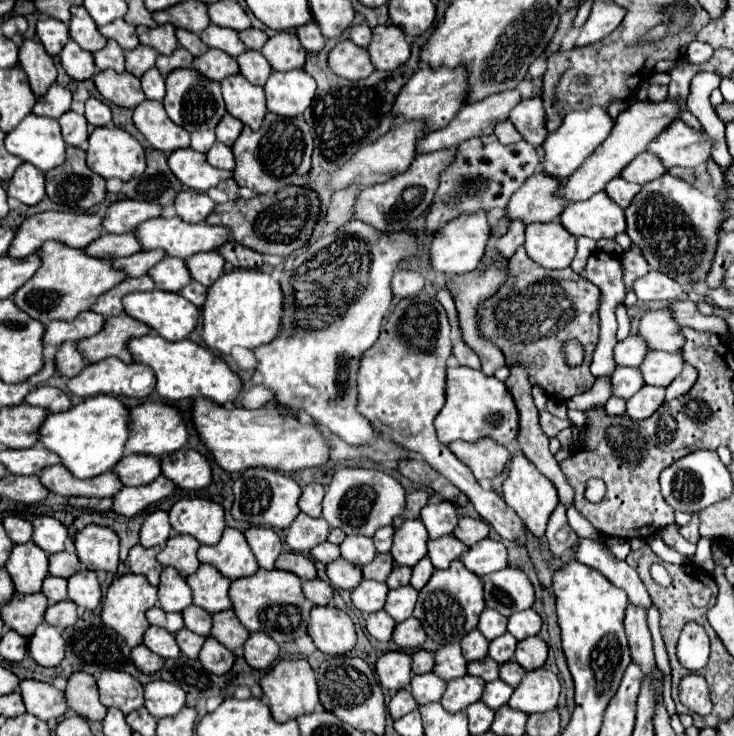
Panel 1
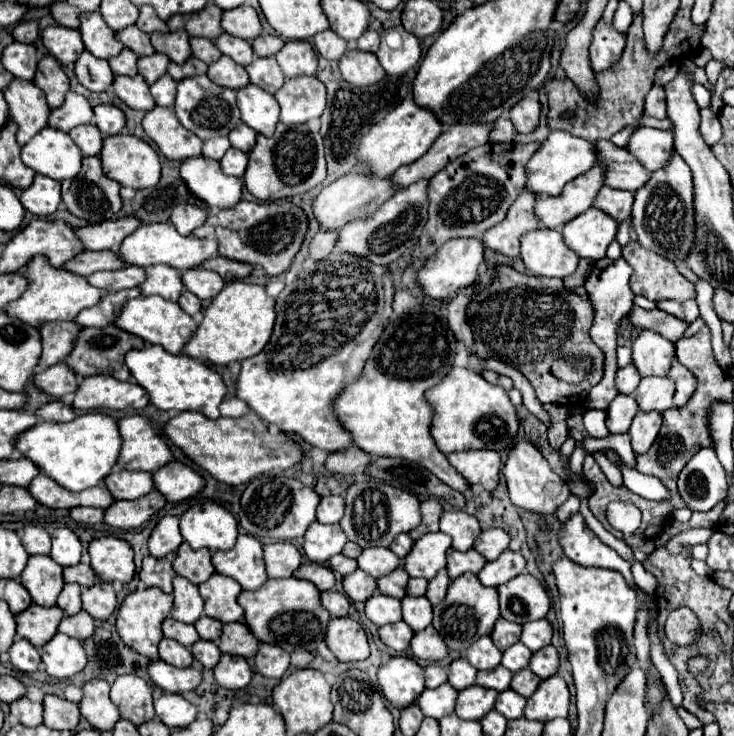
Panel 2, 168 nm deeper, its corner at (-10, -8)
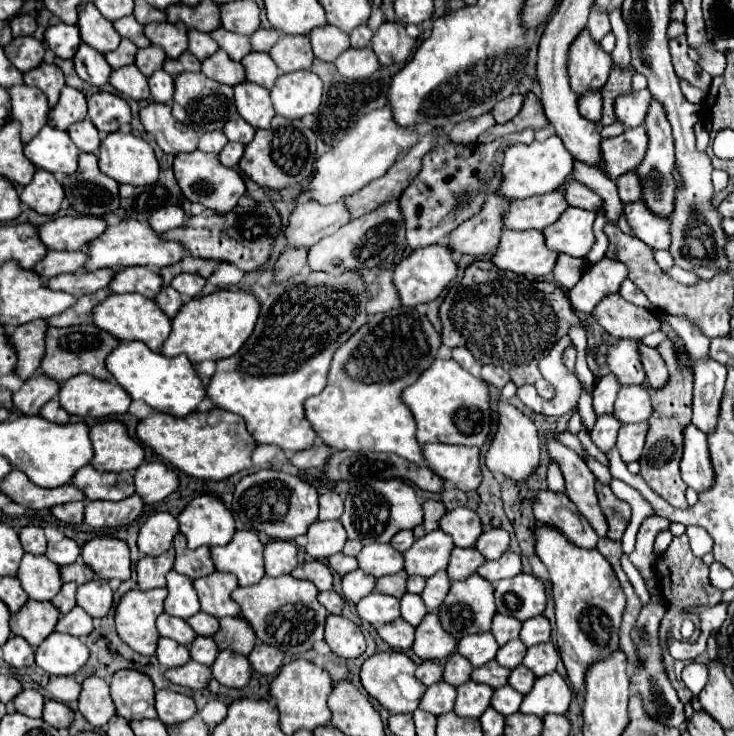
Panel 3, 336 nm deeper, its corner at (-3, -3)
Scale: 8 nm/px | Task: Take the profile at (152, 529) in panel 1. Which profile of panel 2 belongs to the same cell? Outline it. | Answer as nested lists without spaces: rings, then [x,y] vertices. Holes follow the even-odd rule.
[[[165,516],[159,520],[155,530],[149,536],[149,554],[155,558],[163,558],[169,552],[177,550],[183,542],[179,532],[179,518],[177,516]]]

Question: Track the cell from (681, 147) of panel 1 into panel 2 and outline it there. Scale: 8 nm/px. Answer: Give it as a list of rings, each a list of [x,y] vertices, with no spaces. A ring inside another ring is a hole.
[[[641,126],[633,132],[627,150],[633,152],[645,168],[655,172],[657,168],[663,168],[667,160],[671,160],[671,152],[675,152],[675,146],[671,132]]]

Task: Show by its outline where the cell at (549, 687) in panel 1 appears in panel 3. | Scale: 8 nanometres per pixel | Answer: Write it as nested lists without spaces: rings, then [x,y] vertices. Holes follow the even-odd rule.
[[[550,673],[536,679],[532,691],[522,701],[520,711],[532,713],[538,717],[544,717],[550,713],[564,715],[570,707],[570,701],[572,701],[572,691],[566,685],[566,681],[558,673]]]

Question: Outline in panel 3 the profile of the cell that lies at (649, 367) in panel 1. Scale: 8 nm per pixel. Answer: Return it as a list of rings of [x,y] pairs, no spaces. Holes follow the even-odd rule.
[[[642,385],[622,387],[618,391],[612,415],[616,415],[616,419],[622,425],[648,421],[648,417],[652,415],[652,403],[650,403],[648,391]]]

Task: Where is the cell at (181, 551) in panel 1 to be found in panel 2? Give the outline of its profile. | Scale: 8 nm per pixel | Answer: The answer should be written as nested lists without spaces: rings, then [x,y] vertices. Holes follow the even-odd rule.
[[[183,542],[177,550],[177,556],[173,560],[173,570],[179,576],[185,576],[187,580],[191,580],[193,584],[203,584],[215,572],[211,564],[211,552],[207,548],[193,550],[187,542]]]

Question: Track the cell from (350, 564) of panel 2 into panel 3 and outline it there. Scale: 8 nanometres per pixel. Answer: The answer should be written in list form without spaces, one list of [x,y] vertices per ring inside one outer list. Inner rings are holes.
[[[334,553],[334,555],[328,559],[328,565],[330,565],[330,569],[334,569],[334,571],[340,573],[340,575],[346,575],[346,573],[358,569],[356,557],[348,557],[348,555],[344,555],[344,553]]]

